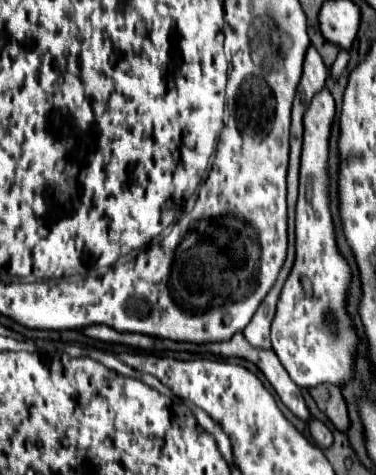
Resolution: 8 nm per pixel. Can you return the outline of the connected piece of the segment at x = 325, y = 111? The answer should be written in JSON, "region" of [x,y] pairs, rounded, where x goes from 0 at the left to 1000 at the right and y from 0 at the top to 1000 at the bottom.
{"region":[[[870,189],[838,198],[838,211],[827,211],[816,236],[806,240],[806,320],[801,320],[801,354],[795,354],[795,421],[790,421],[790,451],[785,451],[785,552],[763,594],[753,598],[731,674],[721,678],[726,737],[742,749],[758,779],[769,783],[774,800],[795,817],[838,817],[848,808],[896,808],[896,813],[923,808],[939,783],[934,771],[939,771],[939,749],[949,728],[949,707],[944,707],[934,669],[923,665],[912,648],[934,568],[891,518],[886,463],[875,455],[870,303],[875,303],[886,240],[891,240],[891,215]]]}

